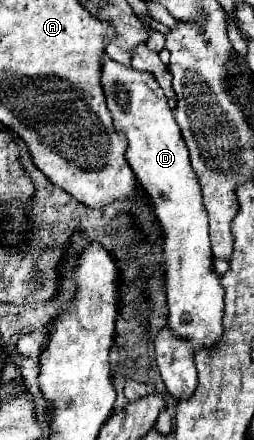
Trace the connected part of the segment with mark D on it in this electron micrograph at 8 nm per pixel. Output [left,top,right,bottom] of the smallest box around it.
[101,52,223,348]

